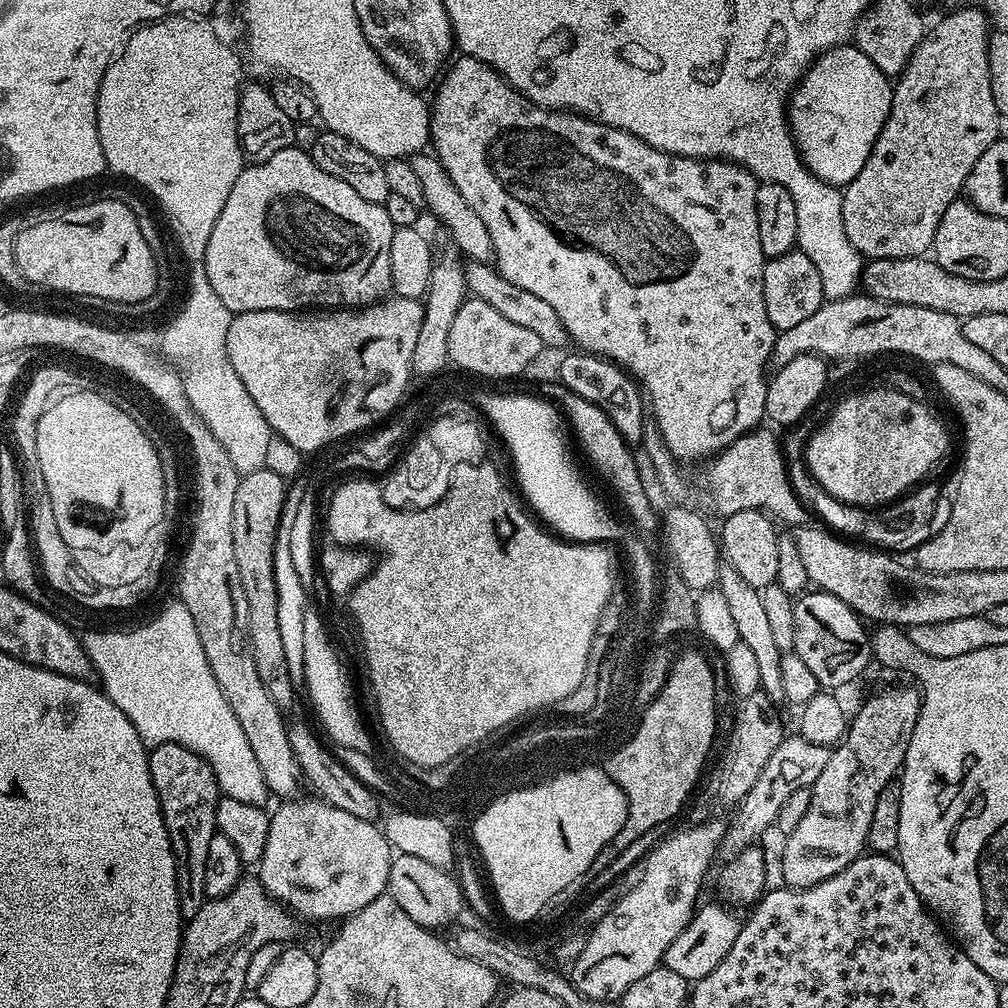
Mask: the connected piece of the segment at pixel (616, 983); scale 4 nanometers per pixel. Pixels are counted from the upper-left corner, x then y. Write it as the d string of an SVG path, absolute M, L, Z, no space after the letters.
M708 820L705 824L684 828L681 832L666 837L648 857L643 857L642 882L638 882L634 890L625 892L620 901L614 904L601 920L591 925L592 933L586 936L584 948L571 965L571 982L582 995L594 1000L619 1001L625 990L634 982L638 982L638 978L661 967L670 942L674 942L674 938L682 934L698 907L700 891L703 890L704 879L708 876L708 867L711 866L712 859L717 859L725 827L725 821Z

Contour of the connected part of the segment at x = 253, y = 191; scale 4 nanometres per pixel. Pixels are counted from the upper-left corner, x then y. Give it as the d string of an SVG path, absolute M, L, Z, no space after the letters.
M296 147L241 167L226 206L214 222L202 261L222 306L233 314L254 310L339 310L363 308L389 295L390 238L394 225L384 205L366 202L346 182L318 170L311 155Z

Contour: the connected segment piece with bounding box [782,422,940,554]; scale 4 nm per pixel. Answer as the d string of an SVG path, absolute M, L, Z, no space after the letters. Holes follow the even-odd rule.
M808 422L791 425L788 432L782 436L784 450L784 464L788 467L788 477L792 483L792 489L796 491L796 497L801 500L805 508L816 512L821 516L823 523L831 531L844 538L855 538L860 542L867 542L880 550L887 550L892 554L900 552L911 553L932 537L938 524L936 511L940 508L940 488L936 484L921 483L911 489L898 500L891 501L875 510L869 510L864 506L853 506L834 499L831 494L812 476L804 458L804 452L808 449L808 439L814 431L813 425ZM857 536L857 537L856 537ZM869 540L869 541L868 541Z

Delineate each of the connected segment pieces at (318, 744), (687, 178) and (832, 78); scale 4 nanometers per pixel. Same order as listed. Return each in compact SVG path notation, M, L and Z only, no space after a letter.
M292 724L288 729L288 741L296 761L300 767L300 775L313 788L315 795L326 801L330 806L338 810L346 810L346 814L354 814L354 818L362 818L373 822L379 821L382 816L380 812L381 801L376 793L366 787L350 769L345 766L341 757L329 747L323 739L319 740L304 724Z
M457 55L447 68L443 73L444 81L443 76L439 81L440 93L430 104L430 148L446 174L450 174L450 182L458 186L458 194L462 194L462 198L474 206L474 214L482 218L490 234L494 267L500 276L547 302L554 314L558 314L560 324L568 332L569 341L577 349L611 361L636 381L646 397L651 419L652 416L656 419L655 431L660 433L669 454L677 461L707 461L731 446L740 436L757 431L763 425L760 423L766 420L768 368L778 333L766 314L762 290L766 257L758 239L756 175L743 163L675 156L650 146L615 123L592 120L579 112L538 106L524 93L516 91L495 68L473 56Z
M851 43L821 52L809 64L800 83L792 89L786 105L788 127L796 138L796 149L809 172L827 184L843 186L852 181L854 170L866 166L866 158L870 158L874 142L890 114L893 87L887 74L878 70L878 66L874 66L874 62L870 62L870 58Z

